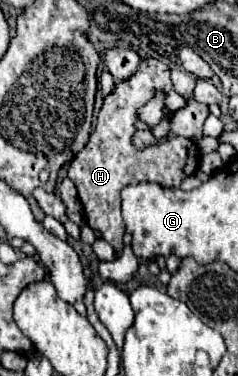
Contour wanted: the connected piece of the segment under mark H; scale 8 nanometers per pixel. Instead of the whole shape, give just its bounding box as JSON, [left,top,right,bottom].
[68,57,198,253]

